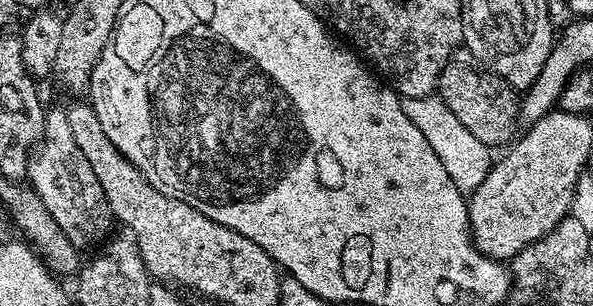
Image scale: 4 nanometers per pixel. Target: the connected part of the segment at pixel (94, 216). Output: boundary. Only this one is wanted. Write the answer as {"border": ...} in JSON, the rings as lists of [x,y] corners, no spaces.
{"border":[[[50,108],[46,112],[43,138],[28,158],[27,181],[75,247],[86,249],[92,244],[93,247],[110,234],[113,227],[111,208],[89,159],[74,140],[64,108]]]}

